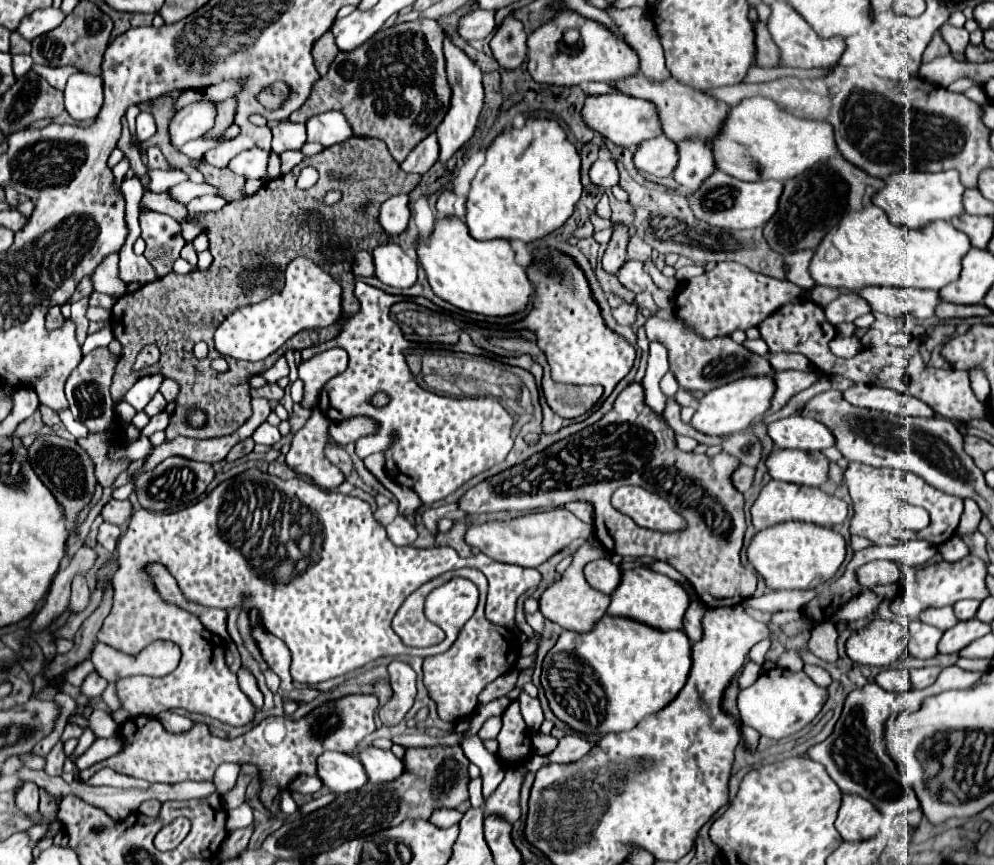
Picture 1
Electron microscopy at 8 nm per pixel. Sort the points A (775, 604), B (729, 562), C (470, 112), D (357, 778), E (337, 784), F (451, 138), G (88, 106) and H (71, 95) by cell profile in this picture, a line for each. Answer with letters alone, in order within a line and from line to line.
A
B
C F
D E
G H

